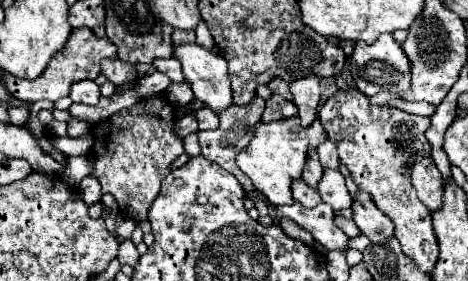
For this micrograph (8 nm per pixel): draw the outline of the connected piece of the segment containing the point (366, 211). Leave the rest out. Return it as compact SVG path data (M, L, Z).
M357 190L351 210L359 230L373 242L383 242L393 236L393 222L375 206L369 192Z

